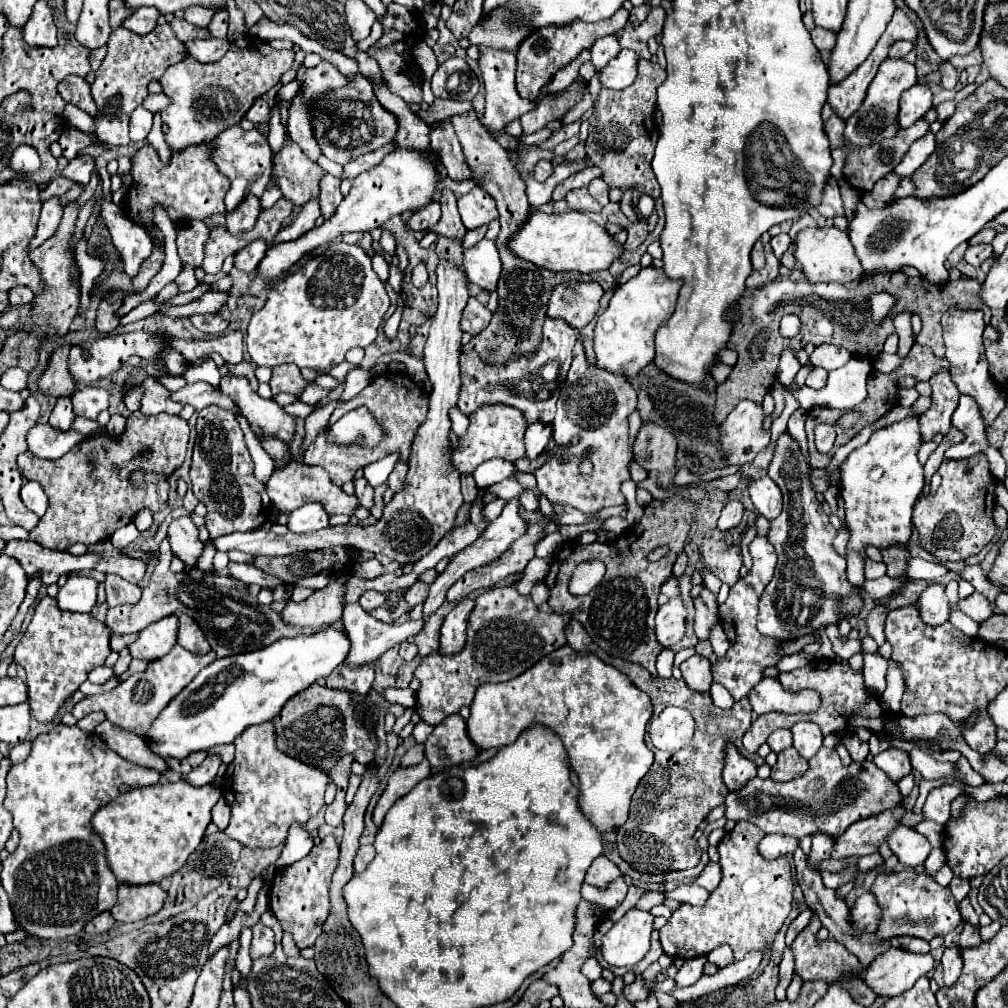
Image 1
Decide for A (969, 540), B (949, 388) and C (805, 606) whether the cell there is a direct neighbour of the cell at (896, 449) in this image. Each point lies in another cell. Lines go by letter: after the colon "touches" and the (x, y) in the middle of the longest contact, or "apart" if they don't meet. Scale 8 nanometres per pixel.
A: touches (912, 509)
B: touches (919, 430)
C: touches (846, 574)

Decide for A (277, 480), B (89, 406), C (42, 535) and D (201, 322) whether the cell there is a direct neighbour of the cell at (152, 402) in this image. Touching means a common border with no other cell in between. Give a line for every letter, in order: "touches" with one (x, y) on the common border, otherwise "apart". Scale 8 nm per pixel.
A: apart
B: apart
C: touches (156, 414)
D: apart

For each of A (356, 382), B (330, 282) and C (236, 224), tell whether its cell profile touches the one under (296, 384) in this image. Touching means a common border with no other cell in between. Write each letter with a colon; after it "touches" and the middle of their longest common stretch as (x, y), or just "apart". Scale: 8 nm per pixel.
A: apart
B: touches (287, 363)
C: apart

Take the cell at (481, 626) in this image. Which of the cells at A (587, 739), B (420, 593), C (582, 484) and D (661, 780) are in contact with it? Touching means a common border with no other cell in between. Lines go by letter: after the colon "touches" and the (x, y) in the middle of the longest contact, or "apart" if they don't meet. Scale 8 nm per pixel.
A: touches (515, 676)
B: apart
C: apart
D: touches (565, 630)

